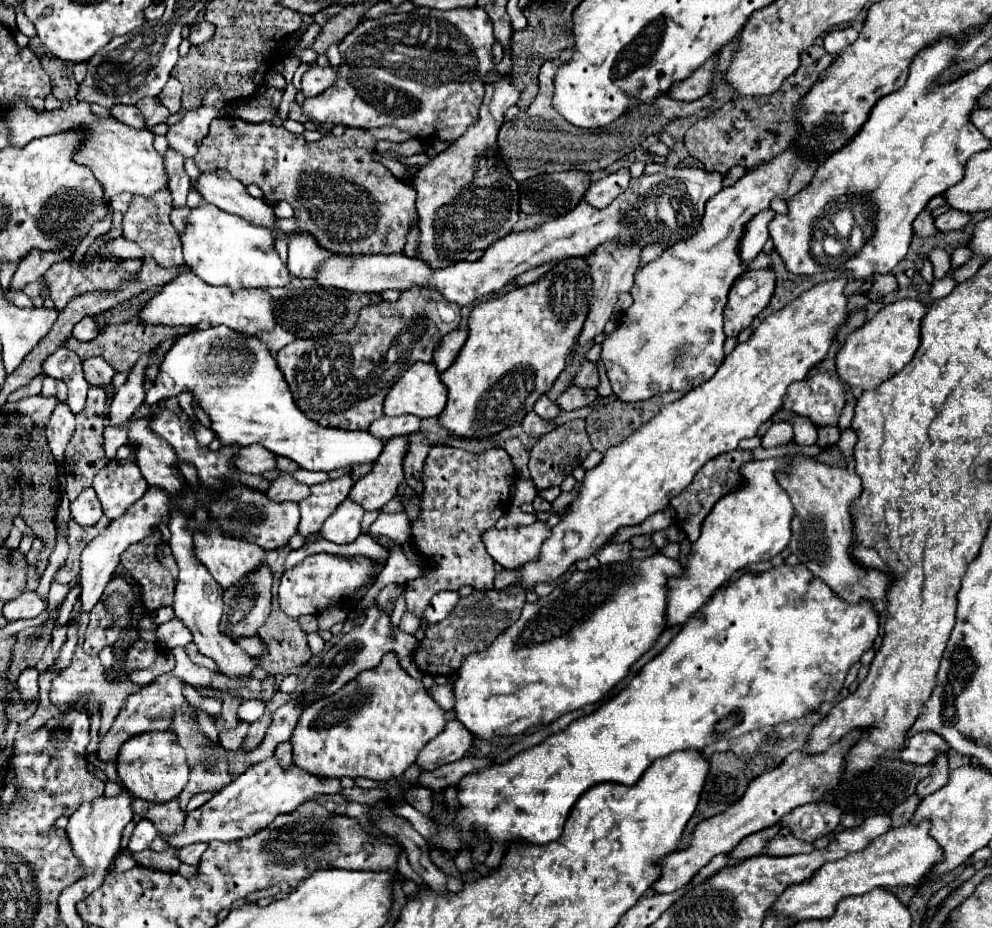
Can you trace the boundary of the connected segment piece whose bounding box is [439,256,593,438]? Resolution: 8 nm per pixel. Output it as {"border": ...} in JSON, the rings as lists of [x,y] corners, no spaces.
{"border":[[[577,256],[557,262],[551,268],[551,278],[547,272],[533,284],[475,304],[469,316],[467,344],[463,346],[463,352],[459,352],[459,360],[455,360],[455,364],[441,374],[441,380],[449,390],[449,400],[445,410],[439,414],[439,422],[461,438],[487,438],[513,424],[519,424],[523,416],[533,410],[539,396],[543,396],[563,372],[565,358],[575,346],[575,340],[581,334],[583,322],[589,314],[591,296],[593,278],[589,274],[589,264],[583,256]]]}

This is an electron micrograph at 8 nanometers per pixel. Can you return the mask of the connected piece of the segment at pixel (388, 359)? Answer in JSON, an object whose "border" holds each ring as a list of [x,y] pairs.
{"border":[[[411,288],[401,292],[401,298],[393,304],[371,304],[361,310],[355,328],[347,334],[335,334],[327,338],[295,340],[275,354],[277,366],[283,372],[295,404],[305,412],[307,418],[319,422],[321,426],[335,426],[345,430],[367,430],[369,424],[383,416],[383,400],[395,380],[403,376],[405,368],[417,360],[429,362],[437,342],[451,330],[459,326],[459,306],[447,302],[433,288]]]}

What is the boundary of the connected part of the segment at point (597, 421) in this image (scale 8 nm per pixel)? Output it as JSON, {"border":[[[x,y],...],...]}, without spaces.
{"border":[[[667,392],[667,394],[659,394],[659,396],[653,396],[653,398],[649,398],[649,400],[641,400],[641,402],[635,402],[635,404],[615,400],[615,402],[611,402],[611,404],[597,406],[597,408],[587,416],[587,434],[589,434],[589,440],[591,440],[593,448],[599,450],[599,452],[605,452],[605,450],[617,446],[619,442],[623,442],[625,438],[629,438],[631,432],[635,432],[637,428],[641,428],[643,424],[647,424],[651,418],[655,418],[657,412],[659,412],[663,406],[667,406],[667,404],[671,404],[671,402],[675,402],[675,400],[679,400],[681,396],[683,396],[681,392]]]}

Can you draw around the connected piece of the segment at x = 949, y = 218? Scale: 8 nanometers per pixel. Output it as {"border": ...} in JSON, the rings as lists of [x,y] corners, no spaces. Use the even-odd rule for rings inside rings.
{"border":[[[949,210],[941,216],[935,218],[935,226],[939,232],[951,232],[951,230],[959,230],[969,222],[971,216],[965,216],[965,212],[957,212],[957,210]]]}

